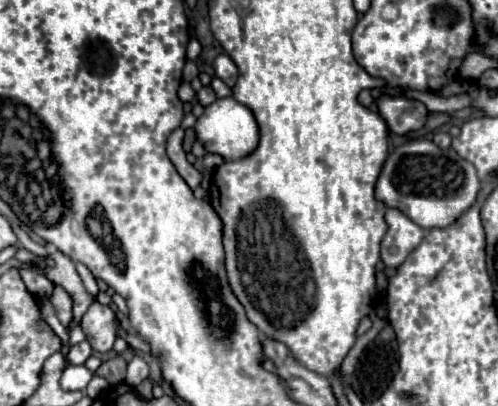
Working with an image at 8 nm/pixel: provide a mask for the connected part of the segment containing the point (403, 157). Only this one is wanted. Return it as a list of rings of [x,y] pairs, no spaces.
[[[414,140],[398,146],[384,162],[376,182],[376,198],[390,208],[398,208],[422,228],[446,228],[474,206],[482,182],[474,164],[460,158],[452,148],[440,150],[430,140]]]

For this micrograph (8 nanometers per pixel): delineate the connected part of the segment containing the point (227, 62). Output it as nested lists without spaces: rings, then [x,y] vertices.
[[[222,54],[222,56],[218,56],[218,58],[214,60],[214,72],[216,72],[216,76],[222,78],[228,86],[234,86],[234,82],[238,80],[238,68],[236,68],[236,64],[234,64],[226,54]]]

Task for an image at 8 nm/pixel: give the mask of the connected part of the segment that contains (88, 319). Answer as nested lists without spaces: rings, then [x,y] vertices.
[[[100,302],[92,304],[88,308],[88,312],[82,316],[80,326],[82,326],[92,350],[96,350],[96,352],[110,352],[112,350],[112,344],[118,336],[116,334],[118,318],[110,306],[104,306]]]

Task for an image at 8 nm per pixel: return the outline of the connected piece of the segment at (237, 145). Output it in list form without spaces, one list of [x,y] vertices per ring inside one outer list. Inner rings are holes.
[[[232,96],[218,98],[210,106],[206,106],[204,114],[198,118],[194,128],[196,128],[196,134],[202,140],[204,148],[208,152],[220,154],[224,160],[246,158],[246,154],[252,154],[258,148],[258,138],[260,138],[258,122],[252,114],[252,110],[244,104],[240,104],[238,100],[234,100]]]

